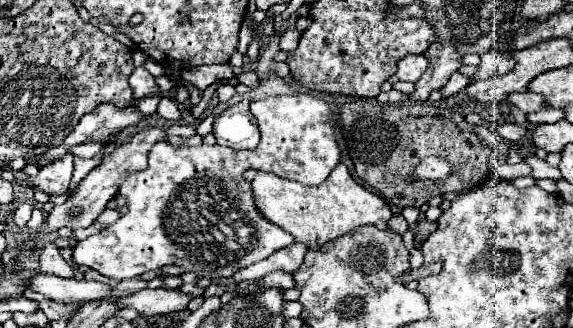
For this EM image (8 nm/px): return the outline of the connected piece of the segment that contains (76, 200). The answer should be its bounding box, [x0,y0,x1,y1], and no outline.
[42,128,166,232]

